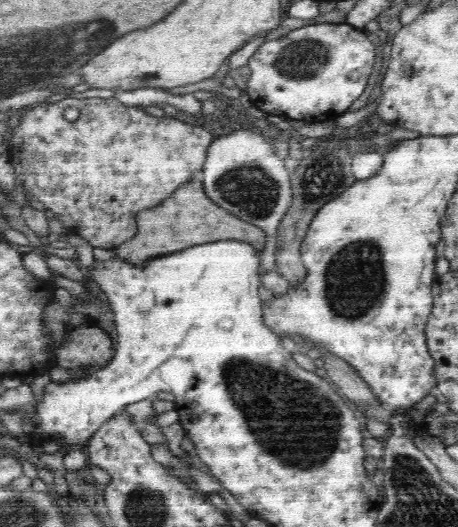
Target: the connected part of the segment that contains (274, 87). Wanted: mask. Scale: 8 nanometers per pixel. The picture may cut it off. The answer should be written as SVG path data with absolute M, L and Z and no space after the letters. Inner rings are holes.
M347 22L344 24L312 24L305 25L300 28L291 30L285 36L278 39L268 40L261 44L257 51L248 59L245 66L248 66L251 70L250 78L248 78L248 96L252 104L260 110L264 110L265 114L276 114L276 116L283 116L287 120L303 120L305 123L326 123L327 121L334 121L348 111L353 102L362 96L366 85L368 84L368 78L374 70L374 56L376 56L376 50L374 44L368 39L366 31L357 29Z

